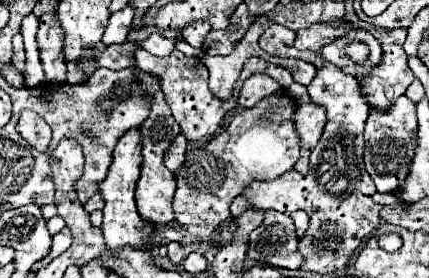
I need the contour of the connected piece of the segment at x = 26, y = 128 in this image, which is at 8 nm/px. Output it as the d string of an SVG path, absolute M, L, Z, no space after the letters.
M23 110L17 130L31 146L37 146L37 150L47 150L51 128L39 114L35 114L33 110Z

